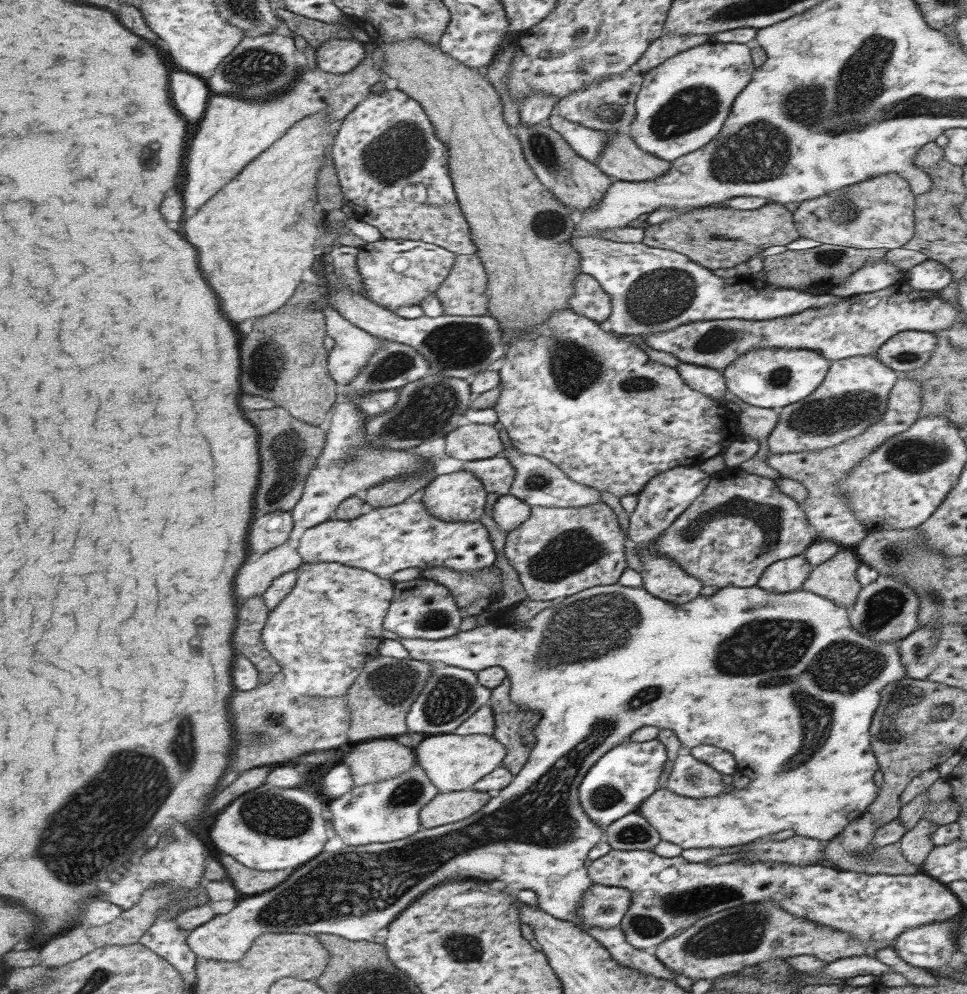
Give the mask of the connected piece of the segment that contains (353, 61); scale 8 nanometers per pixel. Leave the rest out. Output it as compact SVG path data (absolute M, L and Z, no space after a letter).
M329 39L315 52L317 66L331 74L349 74L367 56L366 45L355 39Z

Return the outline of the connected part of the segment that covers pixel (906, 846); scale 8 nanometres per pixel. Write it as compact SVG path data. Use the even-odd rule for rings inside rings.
M919 820L910 831L905 831L896 844L907 862L914 865L922 864L929 851L934 847L930 834L933 834L937 827L938 824L933 821Z

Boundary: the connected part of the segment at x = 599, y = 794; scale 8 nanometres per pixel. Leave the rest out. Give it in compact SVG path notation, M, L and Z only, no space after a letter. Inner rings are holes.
M627 736L619 745L612 746L585 773L579 786L579 801L584 813L603 830L613 821L635 812L655 792L665 762L667 752L658 739L633 742Z

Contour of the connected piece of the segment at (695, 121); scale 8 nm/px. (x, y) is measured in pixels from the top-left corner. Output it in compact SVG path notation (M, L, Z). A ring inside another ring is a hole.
M709 41L643 72L633 122L625 129L641 150L672 162L700 149L720 131L735 97L752 79L750 46Z

